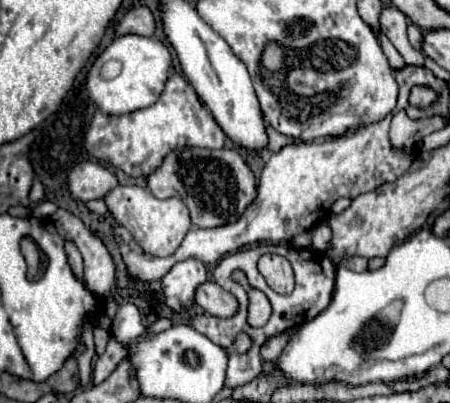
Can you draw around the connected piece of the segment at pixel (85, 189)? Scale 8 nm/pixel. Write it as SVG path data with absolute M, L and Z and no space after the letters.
M82 161L68 175L68 189L80 201L102 199L116 185L116 175L98 161Z

